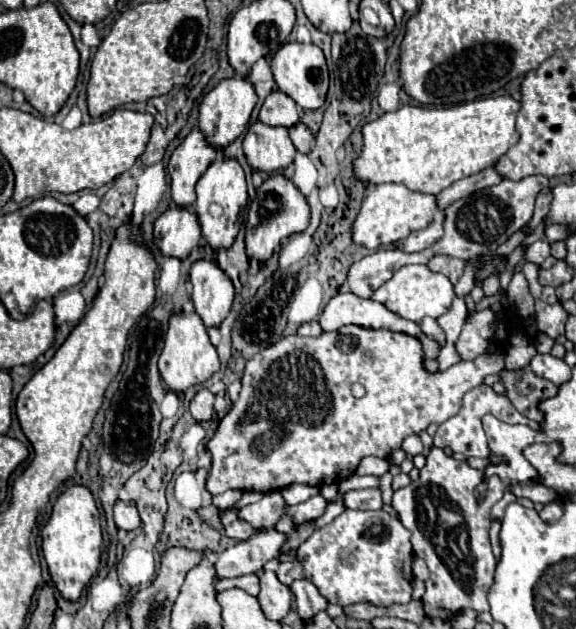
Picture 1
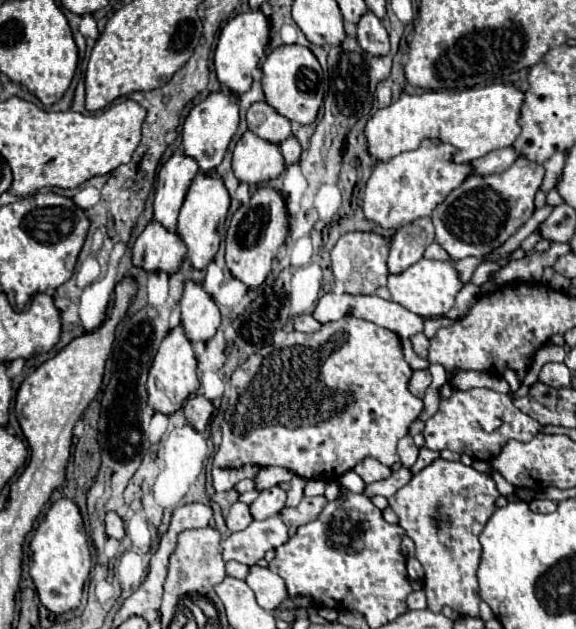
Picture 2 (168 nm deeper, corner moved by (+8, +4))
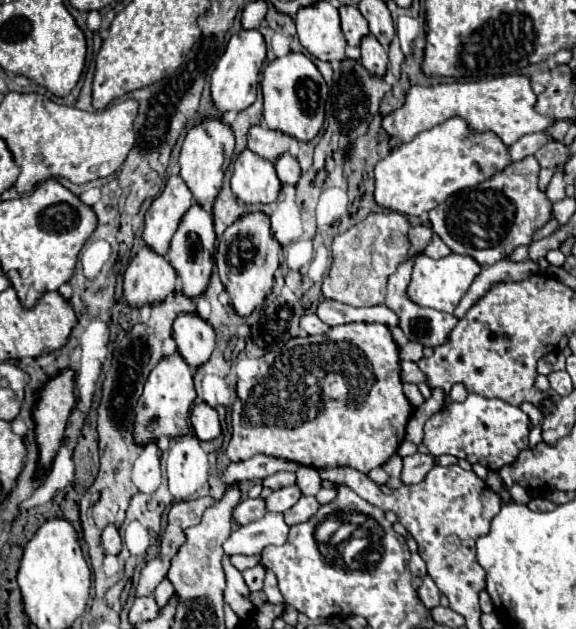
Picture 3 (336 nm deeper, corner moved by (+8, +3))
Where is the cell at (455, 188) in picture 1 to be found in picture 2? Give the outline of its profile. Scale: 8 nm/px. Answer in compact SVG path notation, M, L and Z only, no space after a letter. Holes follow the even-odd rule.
M509 146L509 148L493 150L493 152L481 156L477 160L473 160L469 166L473 168L473 174L491 176L491 174L499 174L499 172L507 170L517 158L519 158L519 154Z

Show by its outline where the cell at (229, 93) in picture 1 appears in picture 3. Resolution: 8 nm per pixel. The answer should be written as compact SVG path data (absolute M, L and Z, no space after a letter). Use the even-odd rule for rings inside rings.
M205 119L203 123L199 123L197 127L189 129L183 147L181 147L181 157L179 157L179 177L185 181L185 185L189 187L193 201L205 209L209 209L219 191L221 191L221 183L223 183L223 175L225 175L225 165L227 161L233 157L233 147L235 147L235 137L229 125L225 125L221 119Z

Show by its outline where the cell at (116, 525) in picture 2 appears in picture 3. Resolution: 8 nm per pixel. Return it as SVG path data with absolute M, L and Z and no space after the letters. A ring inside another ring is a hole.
M115 525L105 527L105 531L101 535L101 545L103 545L107 555L119 555L119 551L121 551L121 537L119 537L119 531L117 531Z

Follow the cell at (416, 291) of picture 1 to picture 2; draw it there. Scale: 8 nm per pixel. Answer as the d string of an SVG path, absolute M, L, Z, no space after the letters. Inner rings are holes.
M419 260L417 264L409 266L401 274L389 274L385 286L377 288L375 294L385 300L393 300L405 306L409 312L419 314L423 318L433 318L439 314L447 314L455 302L455 294L463 288L453 268L453 262L435 262L435 260Z

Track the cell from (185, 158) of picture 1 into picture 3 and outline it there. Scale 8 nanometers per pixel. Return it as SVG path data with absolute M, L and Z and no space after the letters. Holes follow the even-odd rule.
M179 175L171 177L163 193L157 199L153 199L151 207L145 213L145 245L157 251L157 255L167 255L171 237L175 235L183 215L189 211L191 205L193 199L185 181Z

